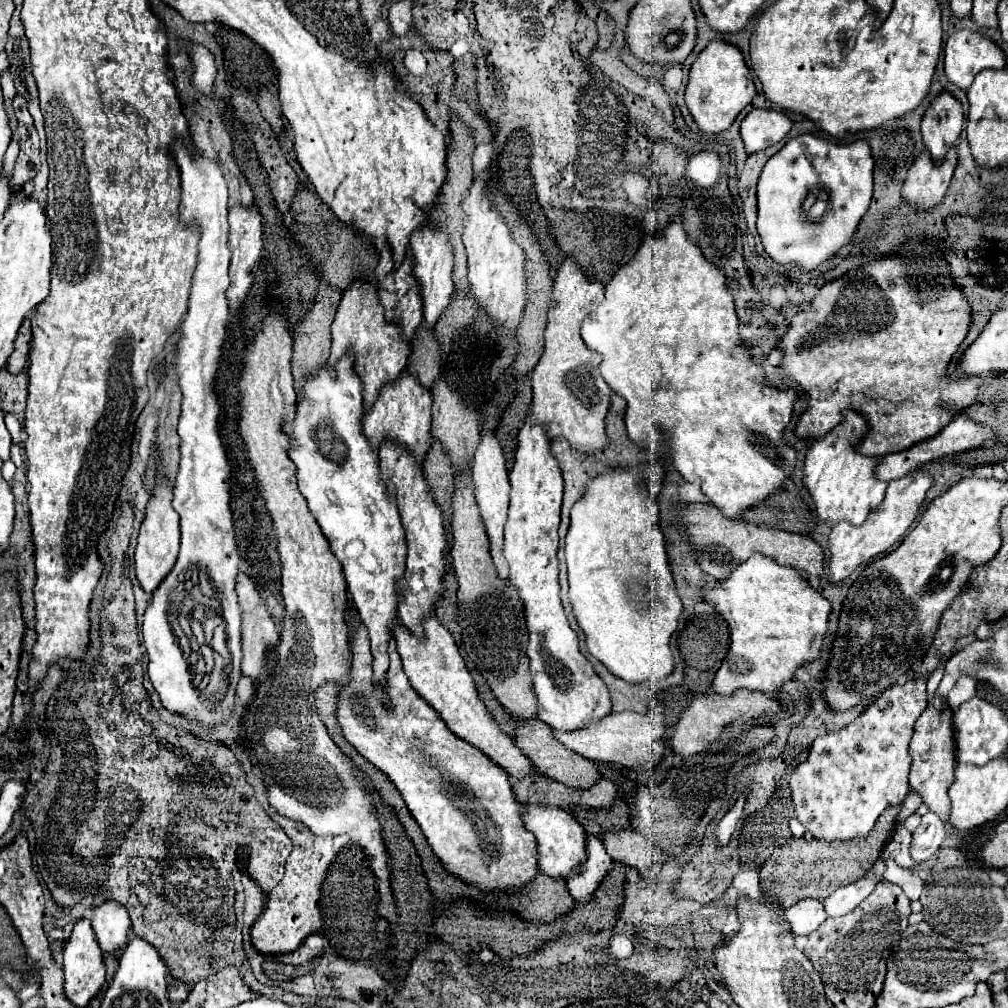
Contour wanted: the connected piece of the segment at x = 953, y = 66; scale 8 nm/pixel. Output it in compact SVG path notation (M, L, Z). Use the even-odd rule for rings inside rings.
M954 30L944 48L944 70L950 82L968 88L974 76L984 68L1004 68L1006 56L1002 48L980 32Z

